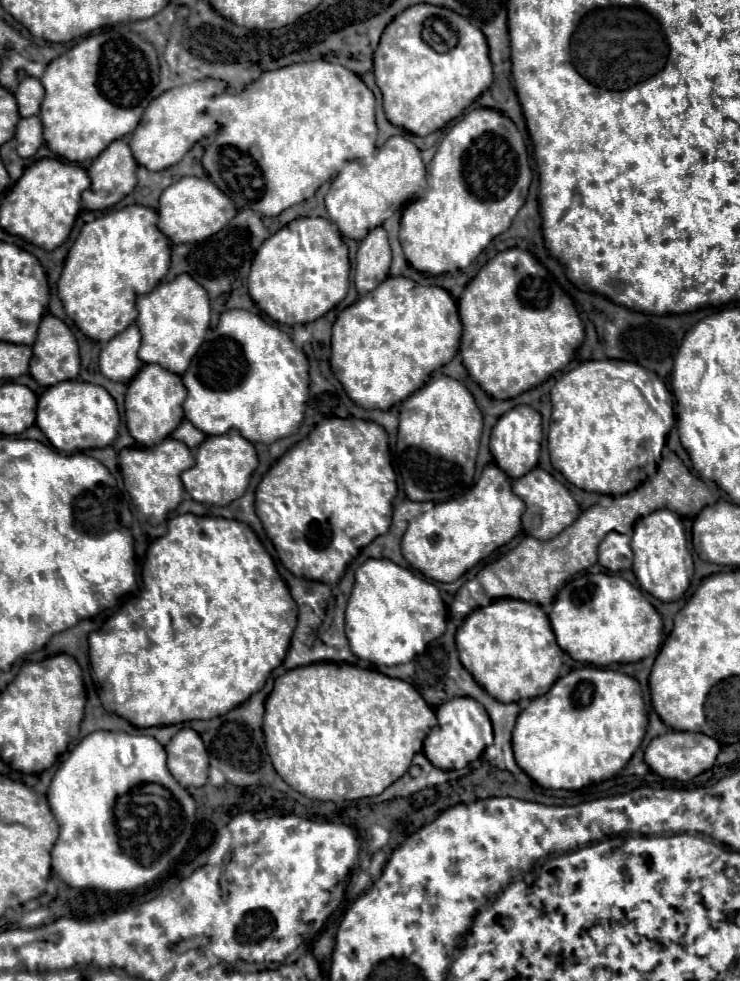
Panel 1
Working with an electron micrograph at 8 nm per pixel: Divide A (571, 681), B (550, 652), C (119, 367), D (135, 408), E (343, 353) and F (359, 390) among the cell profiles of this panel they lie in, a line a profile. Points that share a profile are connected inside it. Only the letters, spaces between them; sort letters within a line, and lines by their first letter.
A
B
C
D
E F

